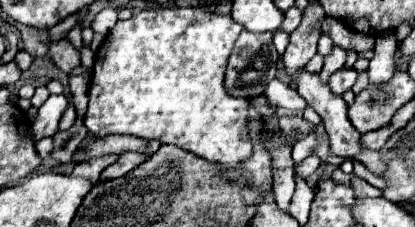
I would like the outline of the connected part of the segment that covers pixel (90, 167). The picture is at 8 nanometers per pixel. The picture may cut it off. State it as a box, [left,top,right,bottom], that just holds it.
[74,154,118,184]

